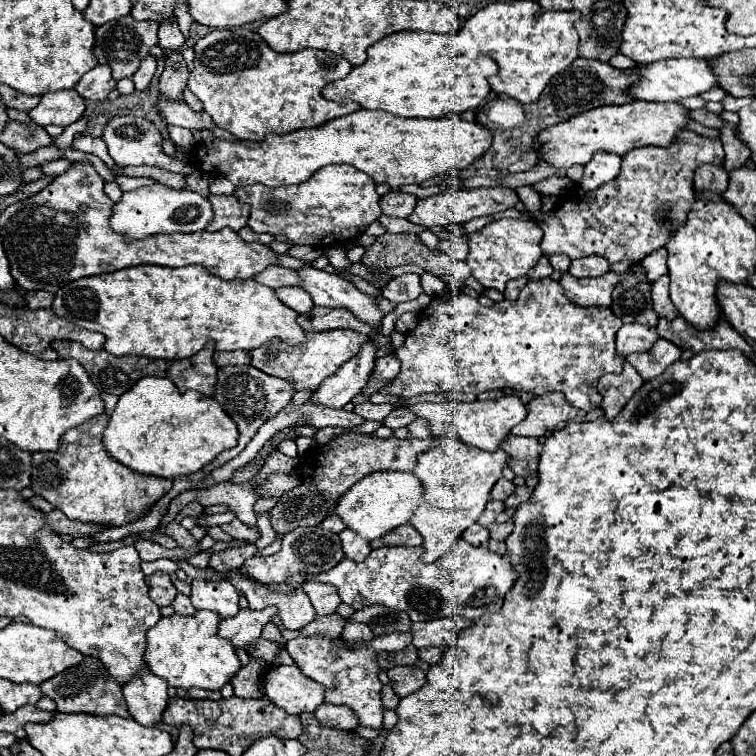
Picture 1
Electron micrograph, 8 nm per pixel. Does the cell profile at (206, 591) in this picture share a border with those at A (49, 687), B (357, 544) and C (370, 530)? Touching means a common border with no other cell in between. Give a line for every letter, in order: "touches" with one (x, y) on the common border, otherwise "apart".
A: apart
B: apart
C: apart

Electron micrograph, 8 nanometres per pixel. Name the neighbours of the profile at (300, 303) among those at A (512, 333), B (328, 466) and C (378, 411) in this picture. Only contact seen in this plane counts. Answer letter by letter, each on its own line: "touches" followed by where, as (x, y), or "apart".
A: apart
B: apart
C: apart

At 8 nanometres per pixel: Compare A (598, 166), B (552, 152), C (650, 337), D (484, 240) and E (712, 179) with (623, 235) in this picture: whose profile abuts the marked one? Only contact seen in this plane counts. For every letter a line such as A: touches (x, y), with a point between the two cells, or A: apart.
A: touches (605, 182)
B: touches (655, 145)
C: apart
D: touches (541, 238)
E: touches (698, 167)

